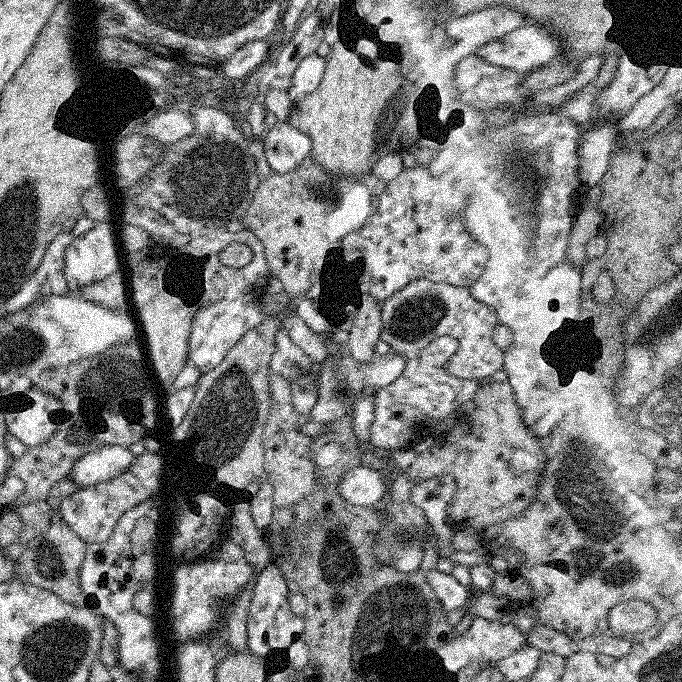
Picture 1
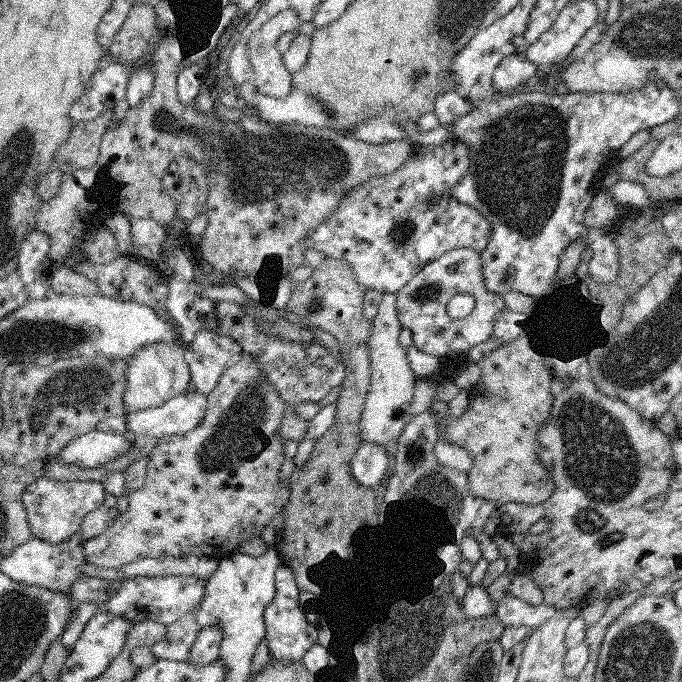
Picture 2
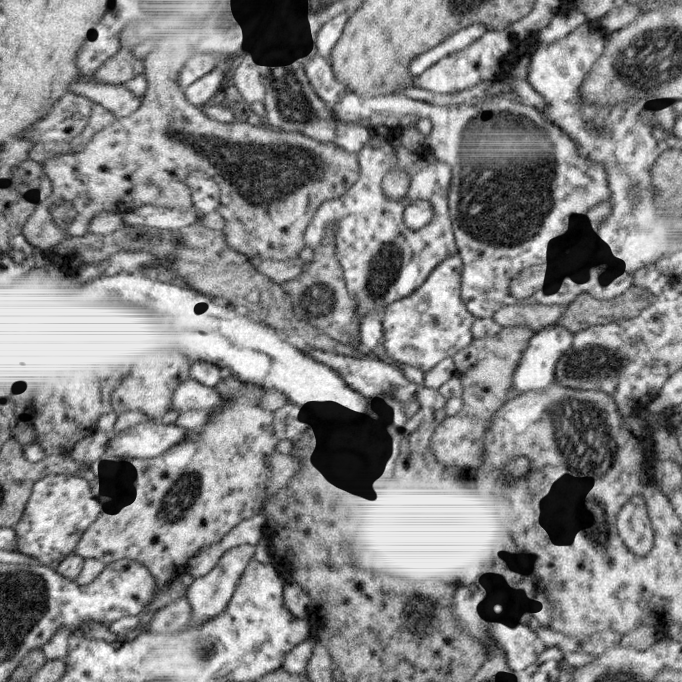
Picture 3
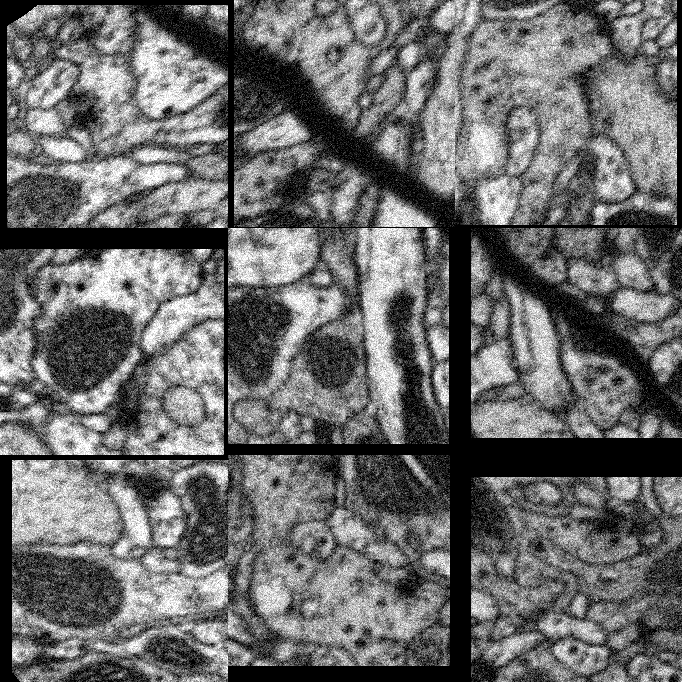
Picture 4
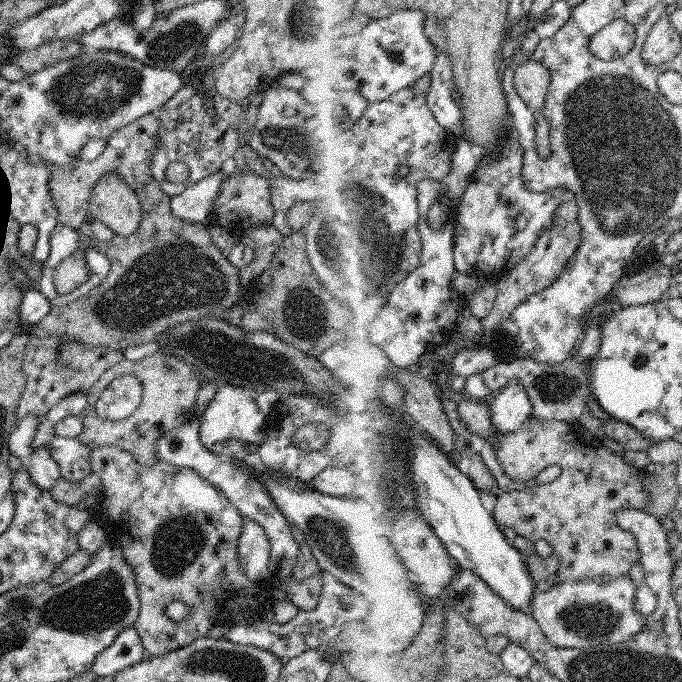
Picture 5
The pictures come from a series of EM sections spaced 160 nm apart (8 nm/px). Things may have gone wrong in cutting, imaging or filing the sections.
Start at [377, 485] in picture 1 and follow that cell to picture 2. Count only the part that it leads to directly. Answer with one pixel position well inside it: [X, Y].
[371, 467]

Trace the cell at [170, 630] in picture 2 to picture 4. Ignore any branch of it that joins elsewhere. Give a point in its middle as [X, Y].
[632, 273]

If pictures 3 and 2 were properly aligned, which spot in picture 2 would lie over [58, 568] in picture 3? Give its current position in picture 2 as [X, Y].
[62, 580]

